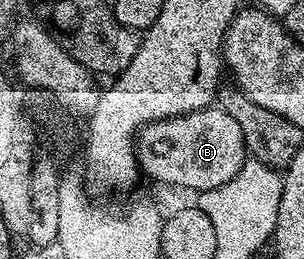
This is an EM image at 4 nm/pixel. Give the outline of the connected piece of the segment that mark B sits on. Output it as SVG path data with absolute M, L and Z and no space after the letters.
M208 108L182 114L176 118L166 118L160 122L150 122L138 131L135 140L135 156L139 159L139 169L155 182L164 182L167 186L180 186L183 190L202 192L229 184L237 172L241 172L244 162L248 161L247 145L237 120L221 108Z

